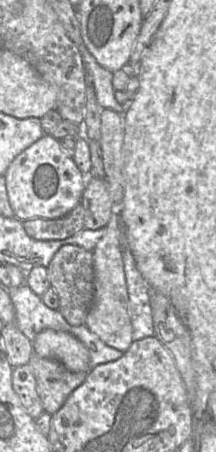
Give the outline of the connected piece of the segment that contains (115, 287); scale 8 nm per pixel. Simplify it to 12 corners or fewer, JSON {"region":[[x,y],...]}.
{"region":[[115,215],[93,249],[85,326],[121,352],[132,344]]}

